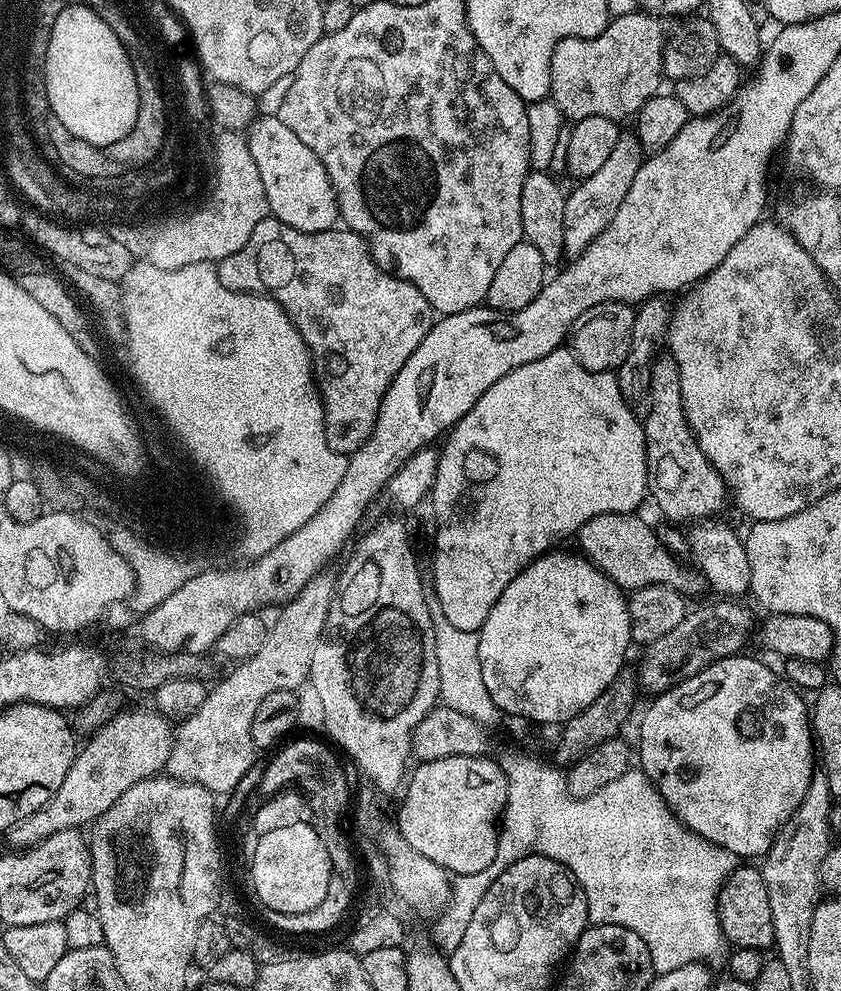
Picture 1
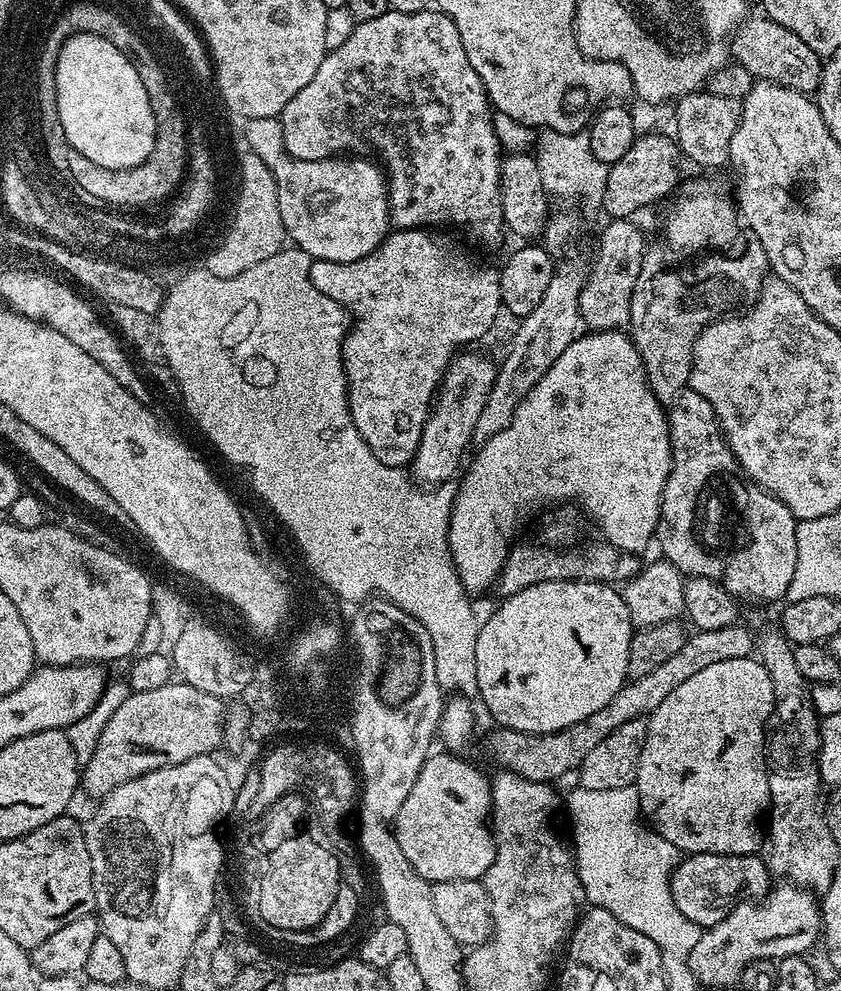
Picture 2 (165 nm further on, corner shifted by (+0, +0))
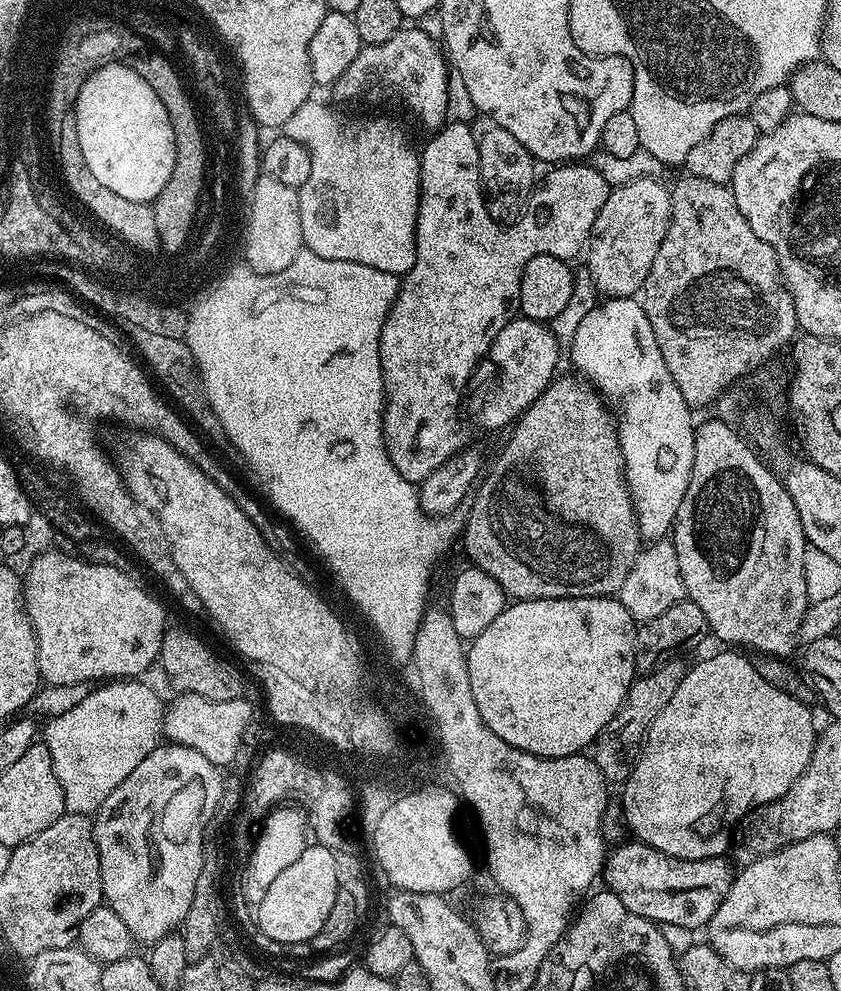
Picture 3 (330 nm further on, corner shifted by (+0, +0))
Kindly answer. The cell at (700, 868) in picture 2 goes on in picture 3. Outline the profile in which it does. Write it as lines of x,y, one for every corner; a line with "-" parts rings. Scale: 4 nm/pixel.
631,843
620,844
613,852
611,849
607,853
602,873
602,880
608,883
605,885
615,896
622,898
622,906
626,906
626,910
634,910
634,914
647,920
655,920
661,926
673,924
699,930
712,921
712,915
718,910
726,894
730,894
730,886
734,879
733,865
728,865
727,859
715,856
709,860
683,860
662,854
649,844

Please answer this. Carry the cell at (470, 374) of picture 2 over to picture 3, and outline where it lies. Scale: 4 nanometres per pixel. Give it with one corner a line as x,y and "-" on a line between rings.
513,318
506,326
502,326
502,330
498,330
494,342
488,348
488,356
496,367
496,385
492,392
481,394
480,413
476,420
484,428
507,429
510,422
519,420
525,410
548,389
548,385
557,375
562,353
547,323

